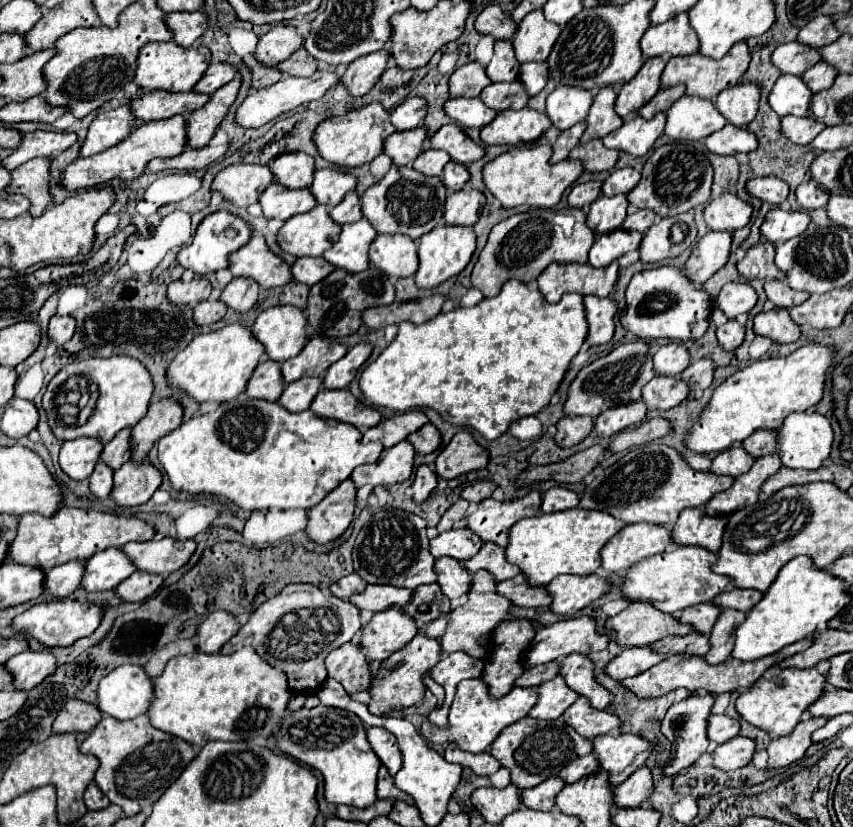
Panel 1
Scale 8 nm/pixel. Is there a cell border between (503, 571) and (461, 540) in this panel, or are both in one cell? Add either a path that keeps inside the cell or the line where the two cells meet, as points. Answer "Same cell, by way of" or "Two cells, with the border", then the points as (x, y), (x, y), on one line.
Two cells, with the border (461, 561), (468, 560), (468, 558), (475, 556), (475, 553), (478, 553), (478, 550), (482, 547), (483, 543)

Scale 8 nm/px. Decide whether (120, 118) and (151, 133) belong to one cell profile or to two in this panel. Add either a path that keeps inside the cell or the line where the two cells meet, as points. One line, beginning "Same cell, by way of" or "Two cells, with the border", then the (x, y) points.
Two cells, with the border (80, 157), (93, 156), (115, 146), (119, 141), (127, 138), (132, 130), (141, 126), (141, 123)

